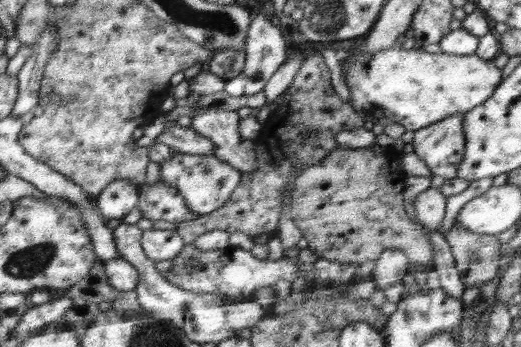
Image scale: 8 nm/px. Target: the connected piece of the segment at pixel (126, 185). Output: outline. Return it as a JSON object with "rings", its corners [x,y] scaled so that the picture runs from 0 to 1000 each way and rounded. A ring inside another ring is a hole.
{"rings":[[[248,516],[219,519],[186,562],[188,608],[200,628],[234,631],[263,579],[265,533]]]}

